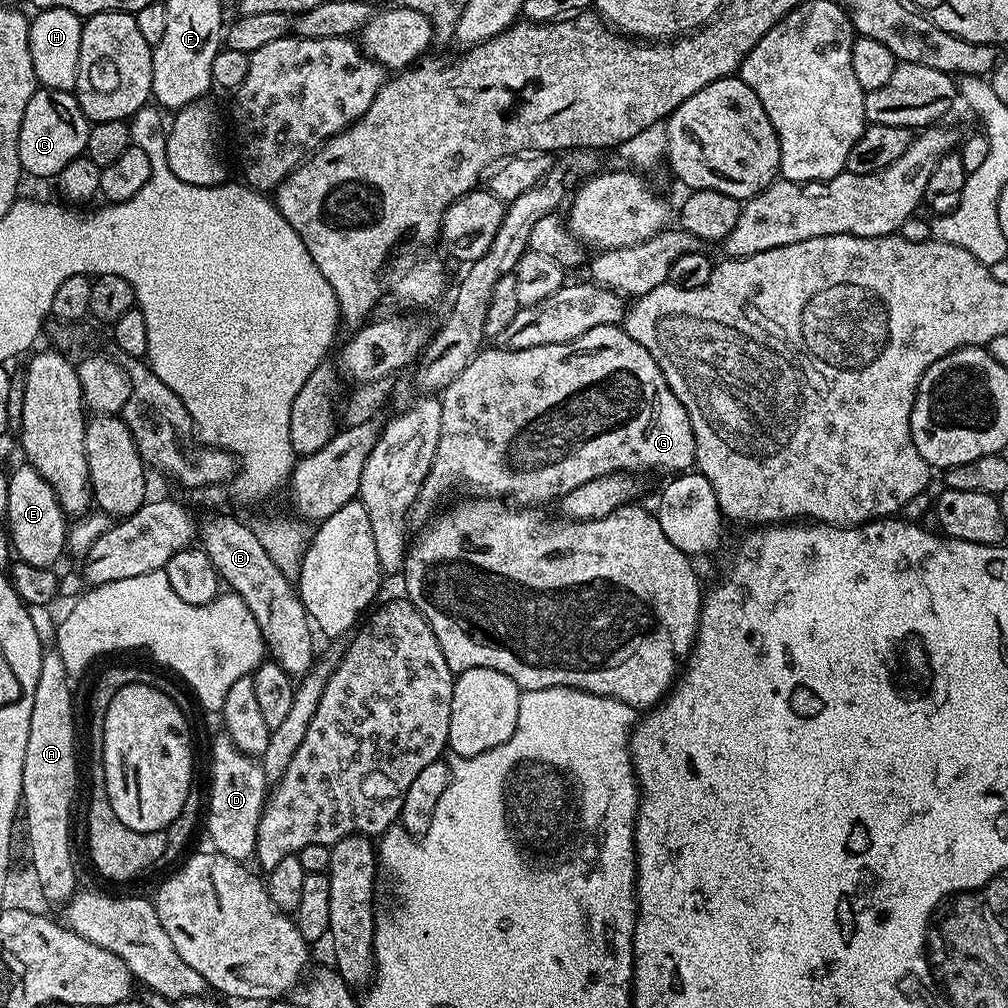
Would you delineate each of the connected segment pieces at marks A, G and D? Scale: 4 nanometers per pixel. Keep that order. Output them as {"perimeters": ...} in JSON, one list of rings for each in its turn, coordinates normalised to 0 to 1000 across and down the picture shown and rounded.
{"perimeters":[[[[56,645],[45,646],[38,681],[34,685],[34,704],[30,704],[30,736],[26,736],[26,756],[22,759],[22,821],[28,824],[28,853],[36,864],[36,877],[52,897],[66,898],[75,888],[75,853],[71,850],[71,797],[75,794],[75,698],[71,695],[65,657]]],[[[609,321],[589,323],[589,327],[581,327],[581,331],[569,335],[569,339],[526,343],[522,347],[509,349],[504,345],[487,344],[473,349],[472,354],[462,363],[462,367],[458,367],[458,371],[454,371],[454,375],[450,375],[450,379],[446,379],[446,383],[442,383],[436,394],[438,427],[435,431],[435,446],[431,450],[431,458],[423,470],[423,478],[419,478],[419,486],[413,496],[411,508],[414,513],[421,512],[424,508],[432,509],[437,492],[442,491],[451,480],[457,480],[472,494],[499,494],[512,502],[536,502],[532,500],[540,499],[547,492],[557,494],[571,482],[607,468],[638,470],[637,468],[647,467],[678,470],[689,461],[690,436],[685,423],[685,411],[681,411],[681,403],[677,403],[669,387],[665,387],[653,359],[645,355],[645,347],[641,347],[641,343],[633,343],[633,339],[629,339],[629,335],[621,331],[618,324]]],[[[225,728],[210,738],[210,779],[204,790],[204,813],[209,840],[224,851],[246,855],[254,848],[256,815],[262,806],[268,775],[262,767],[262,759],[255,751],[245,750]]]]}

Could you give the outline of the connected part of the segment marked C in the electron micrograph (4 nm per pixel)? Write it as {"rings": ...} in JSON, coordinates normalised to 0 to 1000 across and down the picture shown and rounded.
{"rings":[[[37,86],[26,105],[26,113],[22,113],[22,129],[18,129],[18,157],[20,158],[21,168],[27,174],[29,171],[32,175],[55,177],[62,168],[69,165],[69,161],[73,161],[73,157],[84,154],[88,150],[88,126],[87,115],[81,109],[81,105],[77,105],[75,96],[71,91],[63,91],[57,87]]]}

